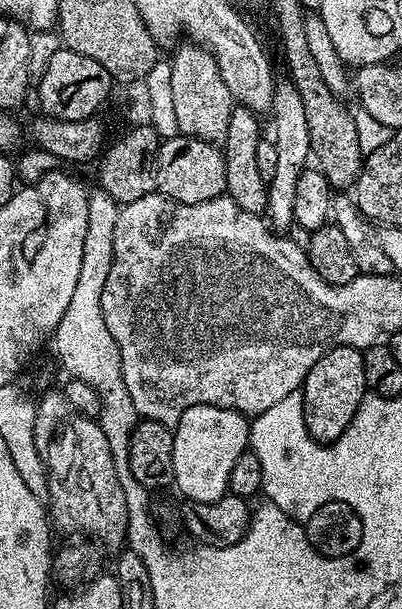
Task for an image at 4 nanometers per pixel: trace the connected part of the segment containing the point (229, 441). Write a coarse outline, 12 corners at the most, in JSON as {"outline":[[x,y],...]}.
{"outline":[[188,408],[174,426],[174,486],[186,500],[226,496],[250,422]]}

